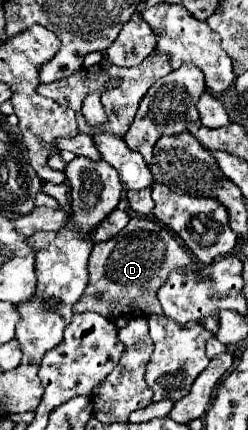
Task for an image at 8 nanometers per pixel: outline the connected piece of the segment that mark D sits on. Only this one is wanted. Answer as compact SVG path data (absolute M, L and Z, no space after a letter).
M131 217L127 227L119 231L111 241L95 243L87 271L89 283L81 299L75 303L73 313L93 311L107 319L131 315L161 315L161 305L157 299L157 289L167 281L169 273L175 269L197 271L197 263L181 247L181 243L159 223L147 221L143 217Z

